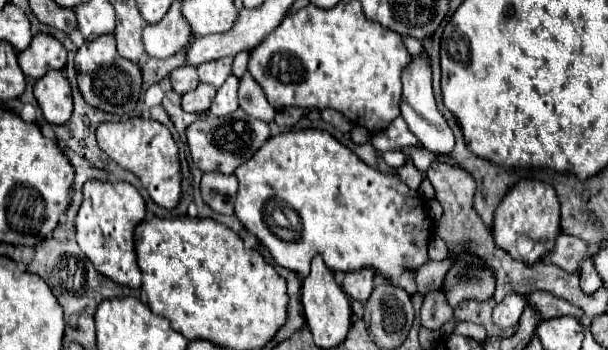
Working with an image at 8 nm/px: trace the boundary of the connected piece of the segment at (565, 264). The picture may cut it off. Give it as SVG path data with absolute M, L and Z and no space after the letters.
M562 232L556 240L554 250L546 256L546 260L564 268L566 272L576 272L586 254L588 254L588 246L584 240Z

